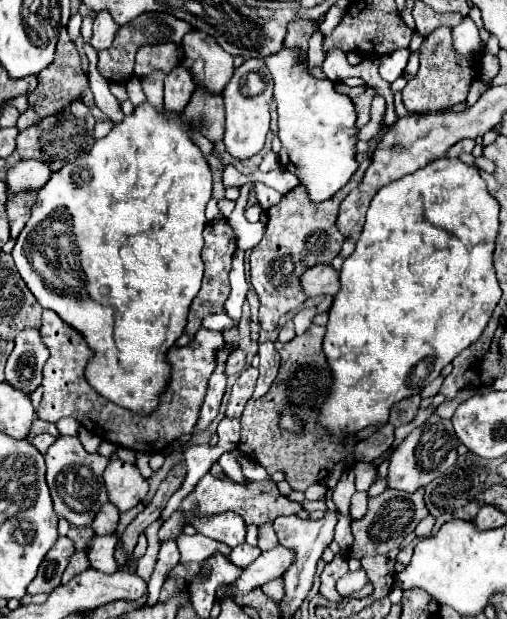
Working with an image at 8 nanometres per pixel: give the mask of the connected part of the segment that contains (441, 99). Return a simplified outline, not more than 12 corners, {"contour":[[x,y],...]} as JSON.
{"contour":[[453,28],[423,40],[417,76],[403,88],[409,112],[439,112],[467,100],[482,48],[453,50]]}

